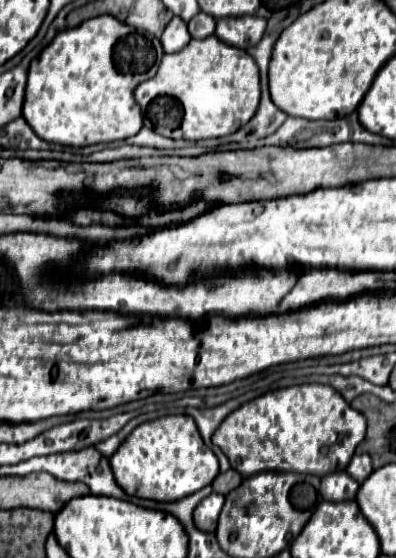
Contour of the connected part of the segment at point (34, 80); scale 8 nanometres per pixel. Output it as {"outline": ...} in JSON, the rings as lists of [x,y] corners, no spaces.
{"outline":[[[115,16],[89,18],[75,28],[59,32],[55,40],[31,62],[23,118],[41,140],[61,146],[89,146],[135,136],[143,126],[143,112],[133,98],[133,90],[157,74],[161,56],[163,52],[153,50],[153,44],[143,34]]]}

